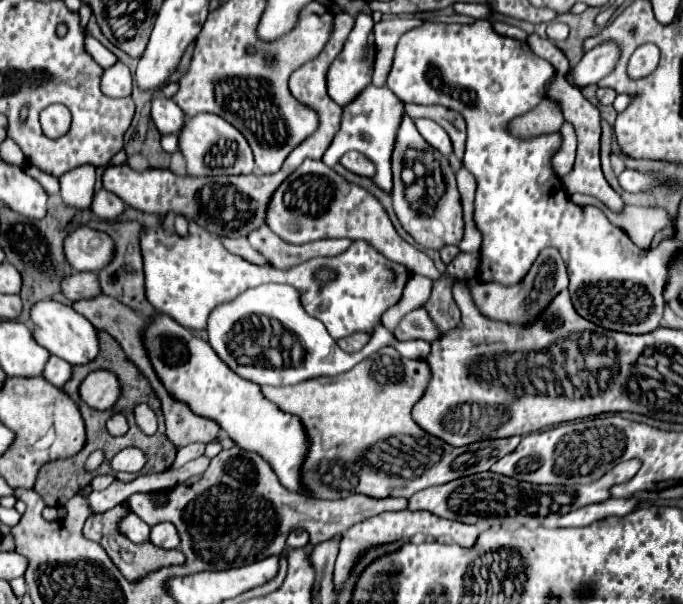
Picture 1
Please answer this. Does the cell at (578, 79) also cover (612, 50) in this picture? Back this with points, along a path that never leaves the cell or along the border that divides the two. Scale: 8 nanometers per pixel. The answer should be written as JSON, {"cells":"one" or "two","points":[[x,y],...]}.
{"cells":"one","points":[[592,76]]}

